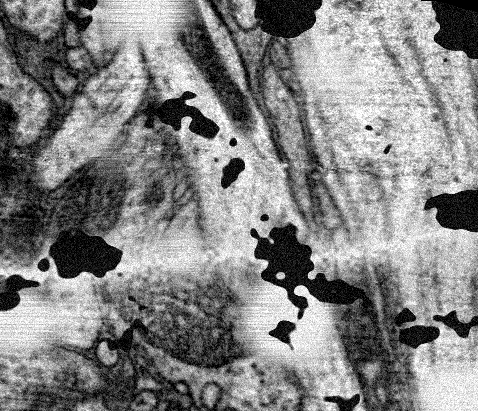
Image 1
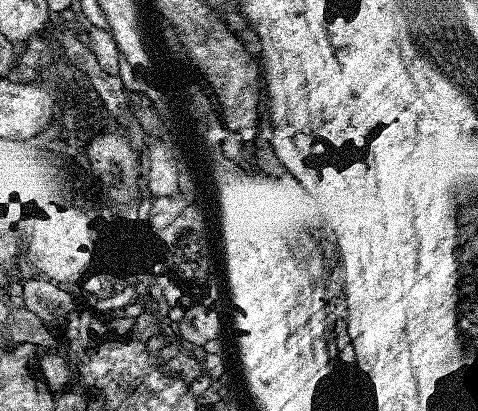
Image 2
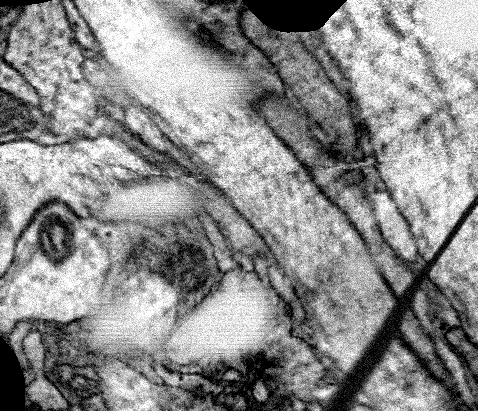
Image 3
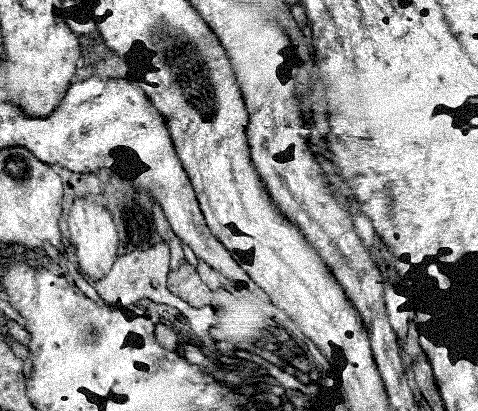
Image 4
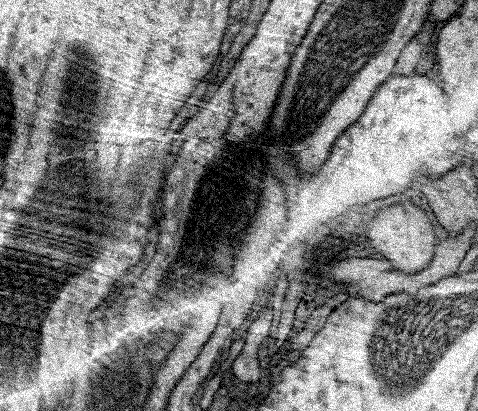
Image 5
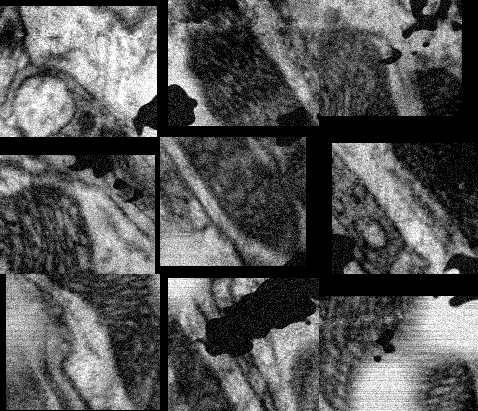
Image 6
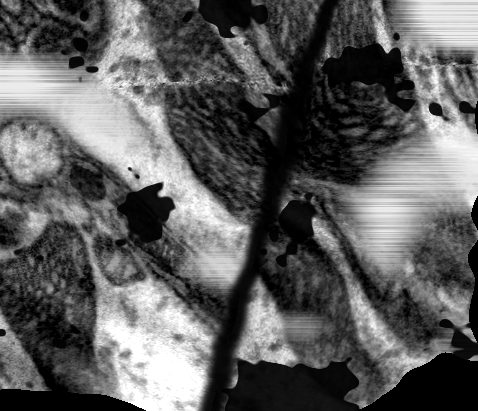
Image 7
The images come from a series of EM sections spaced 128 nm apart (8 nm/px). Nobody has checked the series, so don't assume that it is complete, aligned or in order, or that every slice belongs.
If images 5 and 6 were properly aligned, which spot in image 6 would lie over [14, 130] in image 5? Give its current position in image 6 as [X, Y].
[421, 111]

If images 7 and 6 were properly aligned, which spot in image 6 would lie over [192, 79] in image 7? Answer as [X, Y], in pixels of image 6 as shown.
[204, 22]

